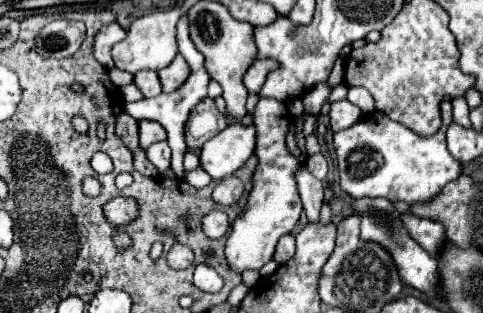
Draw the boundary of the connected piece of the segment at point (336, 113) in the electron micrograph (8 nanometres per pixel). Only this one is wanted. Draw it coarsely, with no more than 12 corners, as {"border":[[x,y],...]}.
{"border":[[348,100],[332,104],[330,130],[356,124],[362,110]]}

